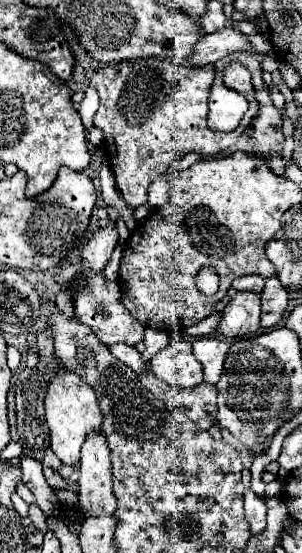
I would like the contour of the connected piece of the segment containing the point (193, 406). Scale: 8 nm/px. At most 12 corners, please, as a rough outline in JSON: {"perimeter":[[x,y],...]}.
{"perimeter":[[216,386],[184,388],[182,412],[202,430],[216,424]]}

